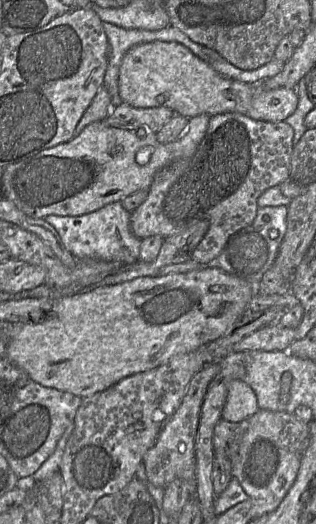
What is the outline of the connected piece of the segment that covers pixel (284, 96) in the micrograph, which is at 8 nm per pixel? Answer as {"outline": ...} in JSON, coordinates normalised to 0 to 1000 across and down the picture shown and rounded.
{"outline":[[[475,80],[421,88],[392,105],[373,149],[383,195],[430,206],[525,204],[595,227],[633,218],[665,221],[750,214],[804,229],[889,233],[930,216],[943,198],[934,168],[842,170],[826,156],[772,158],[690,139],[658,118],[639,115],[592,90],[560,80]]]}

